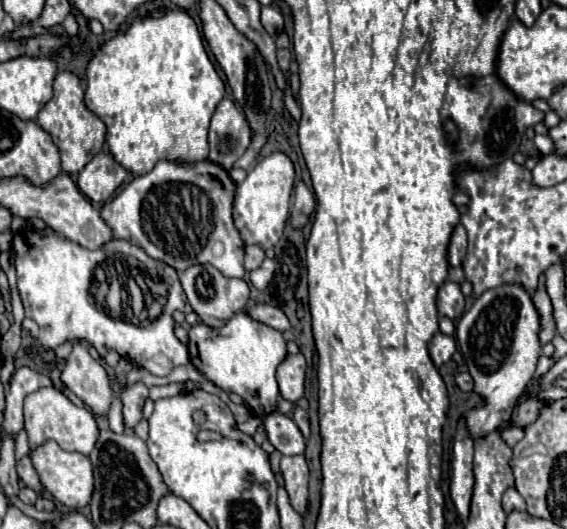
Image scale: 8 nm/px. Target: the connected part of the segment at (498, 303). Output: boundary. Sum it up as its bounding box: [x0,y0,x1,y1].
[456,284,540,440]

